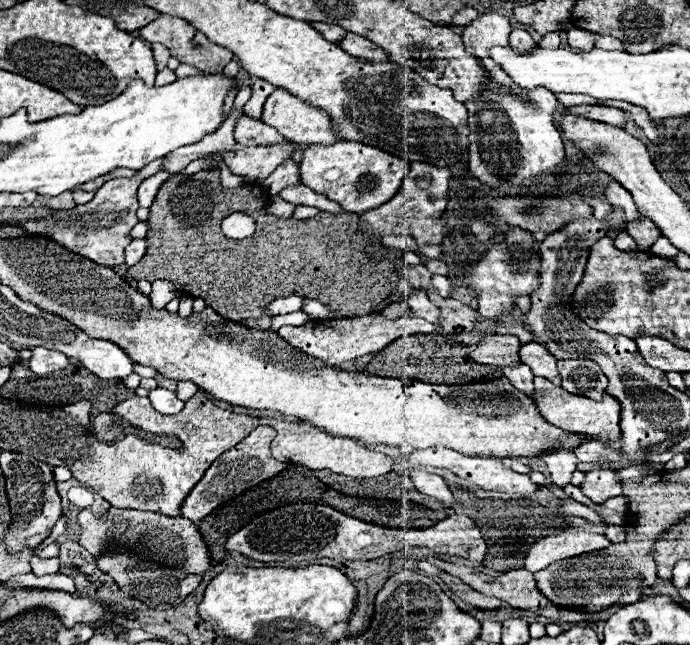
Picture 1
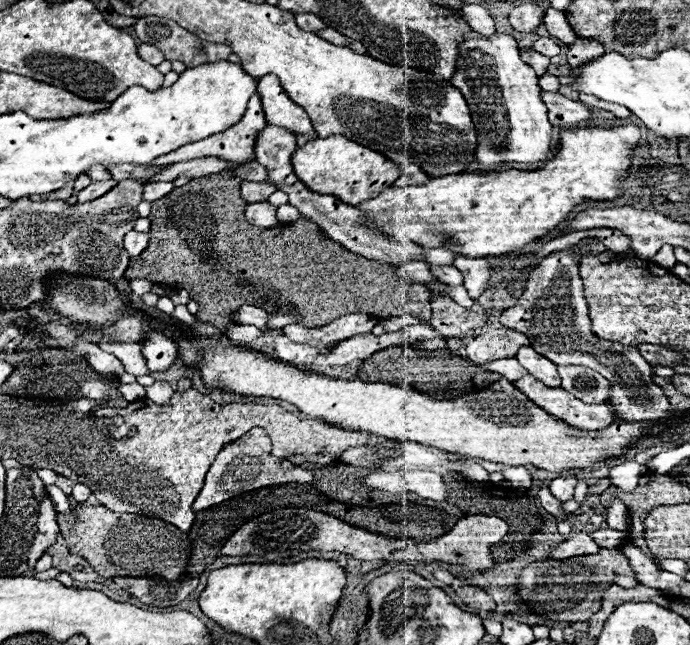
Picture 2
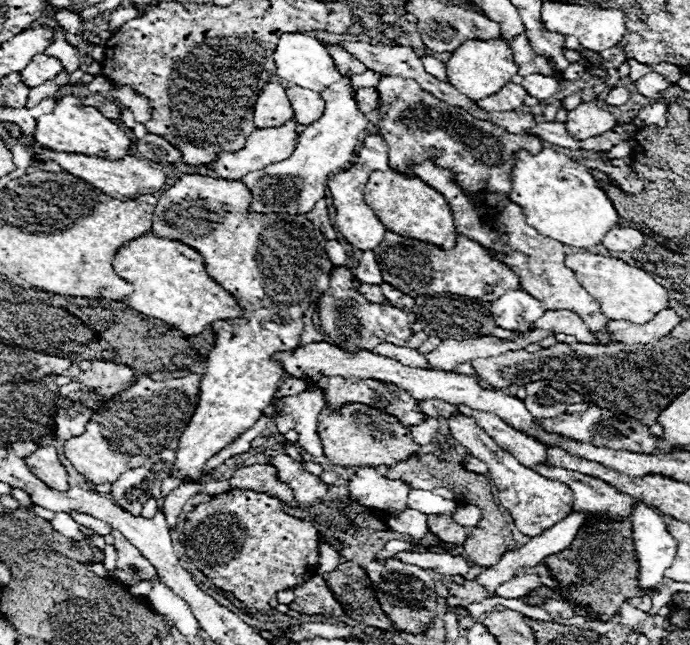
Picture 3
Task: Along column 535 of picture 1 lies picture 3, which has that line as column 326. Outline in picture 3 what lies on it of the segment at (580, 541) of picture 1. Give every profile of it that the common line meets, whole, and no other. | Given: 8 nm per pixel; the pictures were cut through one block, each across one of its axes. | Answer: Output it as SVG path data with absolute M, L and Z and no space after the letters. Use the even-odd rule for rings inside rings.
M320 544L320 560L318 560L318 572L332 572L338 568L340 554L334 546L330 544Z

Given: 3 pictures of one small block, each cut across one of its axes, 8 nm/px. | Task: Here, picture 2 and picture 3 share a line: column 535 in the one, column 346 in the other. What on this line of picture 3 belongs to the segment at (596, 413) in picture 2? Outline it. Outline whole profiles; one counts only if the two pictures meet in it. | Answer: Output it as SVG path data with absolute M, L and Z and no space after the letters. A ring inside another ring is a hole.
M332 376L332 378L324 378L320 380L322 386L326 386L326 402L330 404L332 410L340 408L342 404L352 404L352 402L360 402L360 404L368 404L372 408L380 408L384 414L396 416L404 426L418 426L426 420L426 414L420 412L418 408L418 400L412 398L408 392L402 392L400 388L394 388L394 384L386 384L386 382L378 382L378 380L342 380L342 376Z

